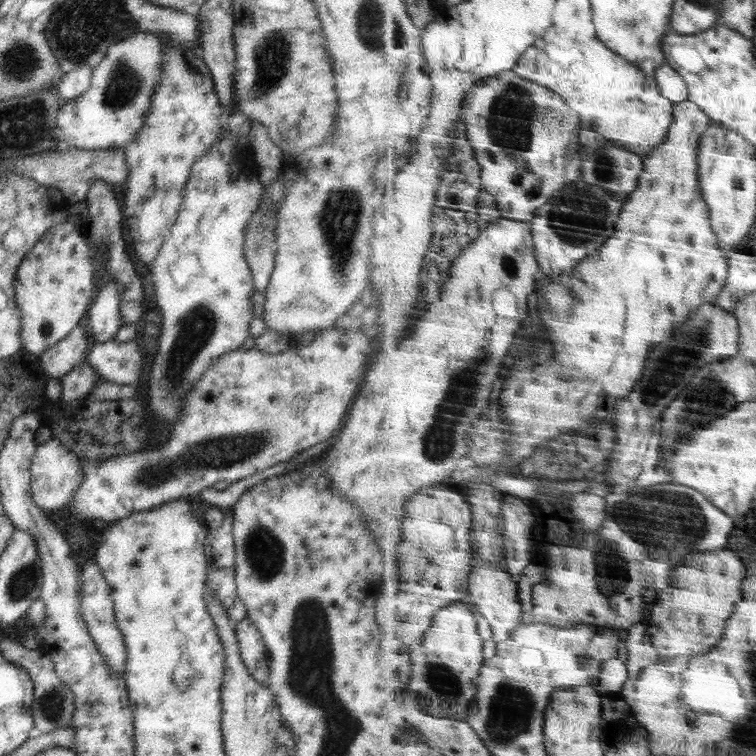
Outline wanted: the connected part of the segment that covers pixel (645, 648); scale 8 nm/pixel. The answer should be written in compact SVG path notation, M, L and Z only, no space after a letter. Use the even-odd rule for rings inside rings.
M653 587L645 591L645 601L647 602L647 614L645 621L638 626L630 628L626 637L628 645L627 664L629 665L629 677L638 680L643 672L658 660L662 662L659 650L655 647L652 630L653 606L658 602L659 590Z

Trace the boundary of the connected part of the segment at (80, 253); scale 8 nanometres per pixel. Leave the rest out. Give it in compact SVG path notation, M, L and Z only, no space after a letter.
M78 226L72 230L78 234L76 242L68 242L66 234L58 234L60 242L54 244L50 240L54 232L45 234L34 248L30 249L15 272L13 289L22 318L23 349L37 357L48 347L53 347L66 338L70 331L77 331L93 303L95 266L91 258L91 248L88 242L84 242L83 231Z

